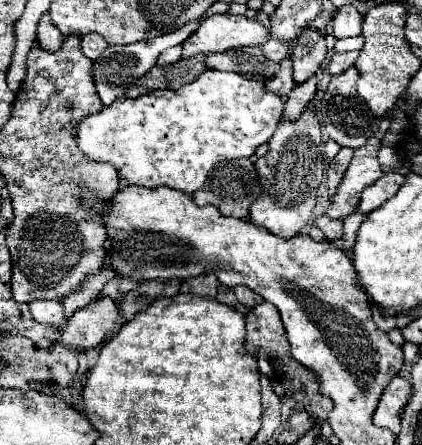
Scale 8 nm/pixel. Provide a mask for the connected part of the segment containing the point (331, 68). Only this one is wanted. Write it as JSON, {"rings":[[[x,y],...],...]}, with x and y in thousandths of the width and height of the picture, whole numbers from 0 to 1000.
{"rings":[[[829,115],[829,119],[791,119],[791,124],[782,128],[777,146],[773,146],[773,164],[777,164],[782,173],[796,173],[801,164],[810,164],[810,160],[820,160],[829,146],[839,146],[844,128],[848,128],[848,115]]]}

